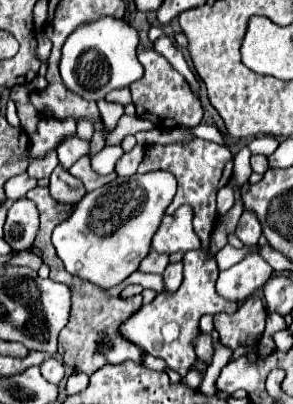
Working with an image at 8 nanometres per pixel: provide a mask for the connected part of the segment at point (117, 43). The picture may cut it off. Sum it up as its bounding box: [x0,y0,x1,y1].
[61,18,143,100]

